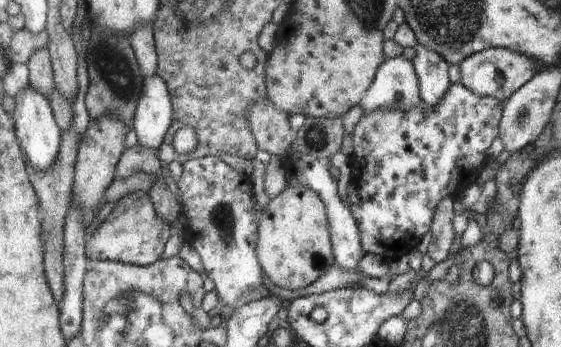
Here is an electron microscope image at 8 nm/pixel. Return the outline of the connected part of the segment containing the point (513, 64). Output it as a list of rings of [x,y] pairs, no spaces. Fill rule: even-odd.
[[[490,47],[468,55],[460,64],[461,83],[474,94],[508,100],[516,90],[525,85],[540,66],[525,54],[520,54],[502,47]]]

